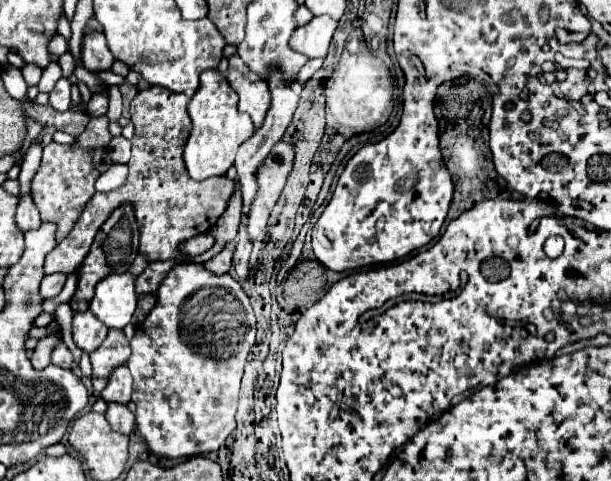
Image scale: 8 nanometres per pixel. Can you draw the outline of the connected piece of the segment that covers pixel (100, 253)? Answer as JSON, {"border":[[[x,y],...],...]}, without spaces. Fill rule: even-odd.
{"border":[[[122,205],[118,207],[112,217],[100,227],[90,253],[86,255],[86,259],[82,261],[82,265],[78,267],[78,287],[76,293],[72,297],[72,311],[74,313],[82,313],[88,309],[88,301],[94,297],[94,287],[98,281],[102,281],[104,277],[108,277],[108,273],[124,273],[124,269],[130,269],[134,257],[138,255],[138,225],[134,219],[134,211],[130,205]]]}

